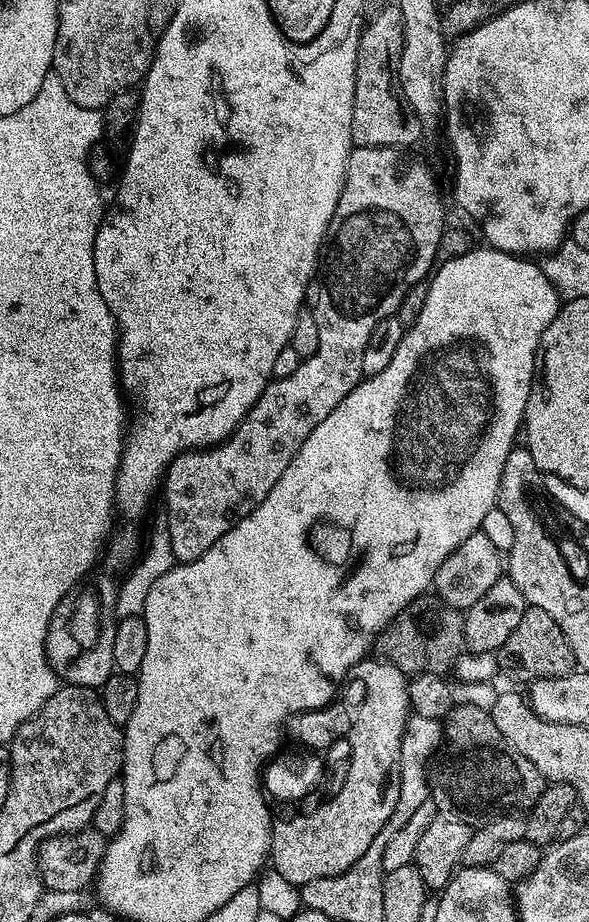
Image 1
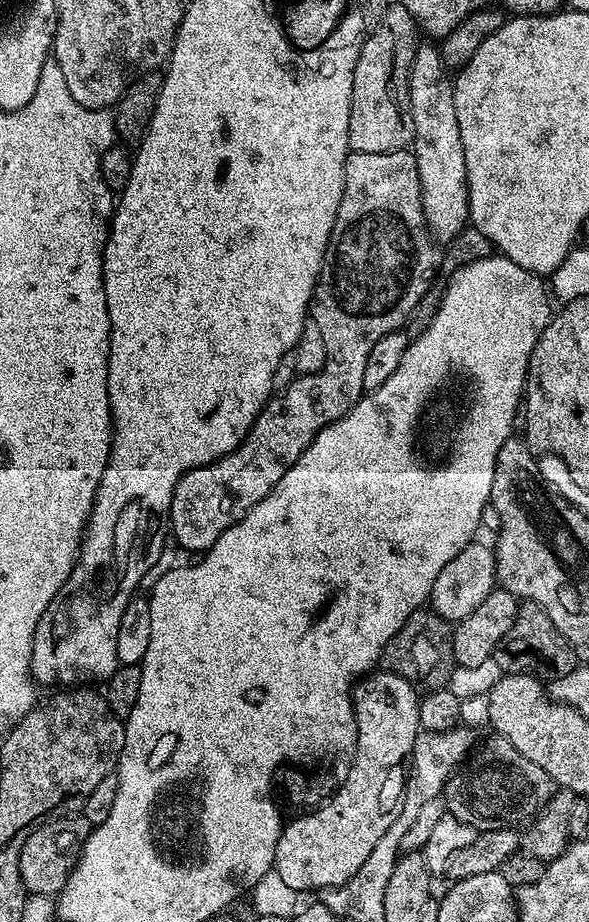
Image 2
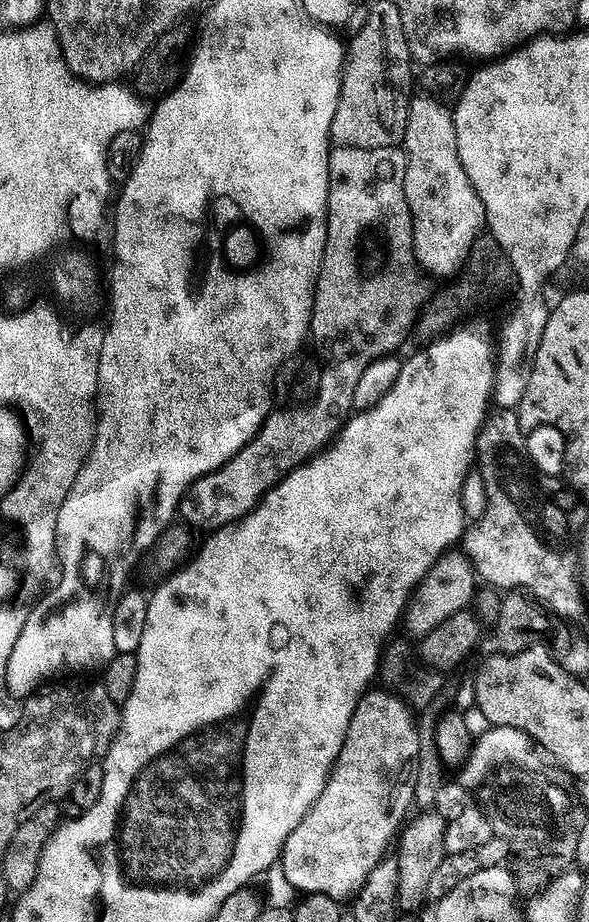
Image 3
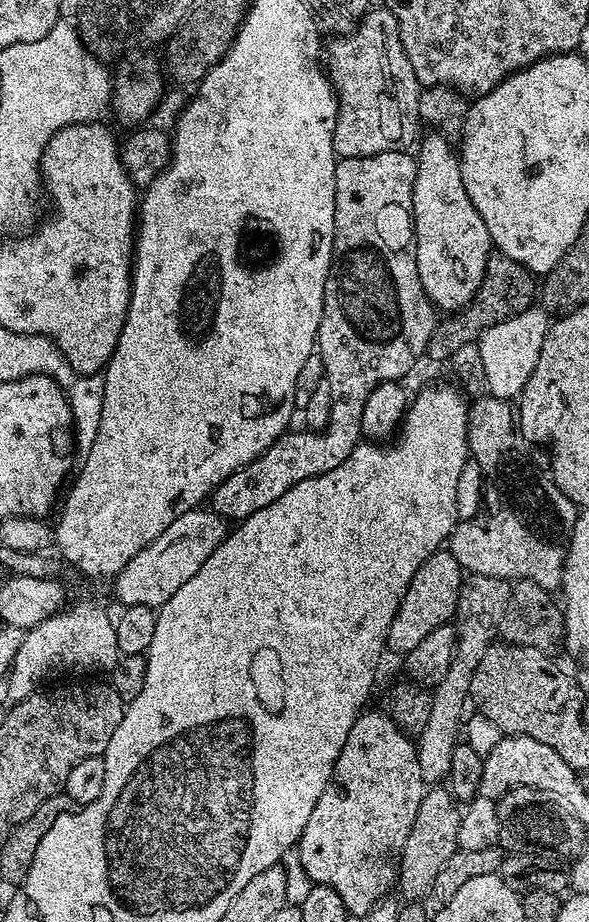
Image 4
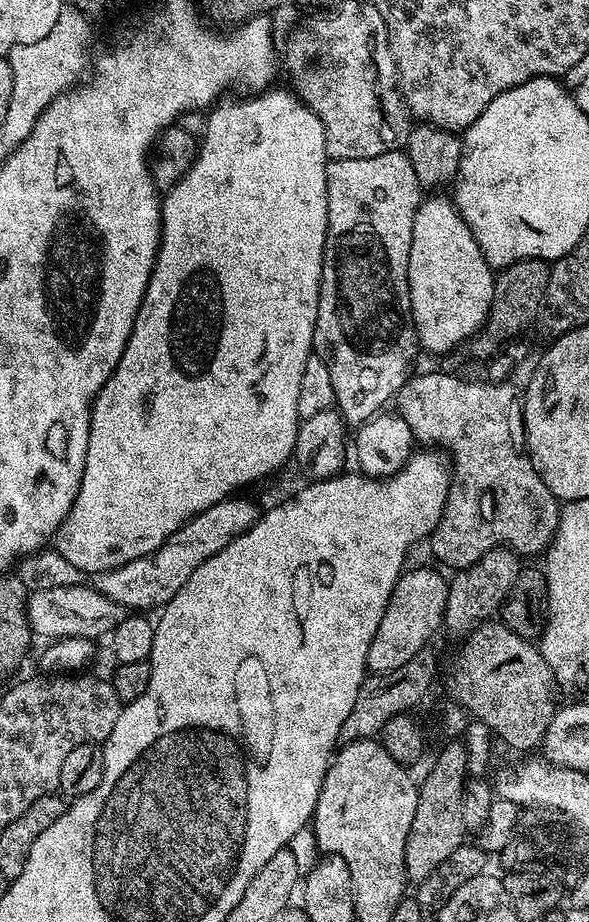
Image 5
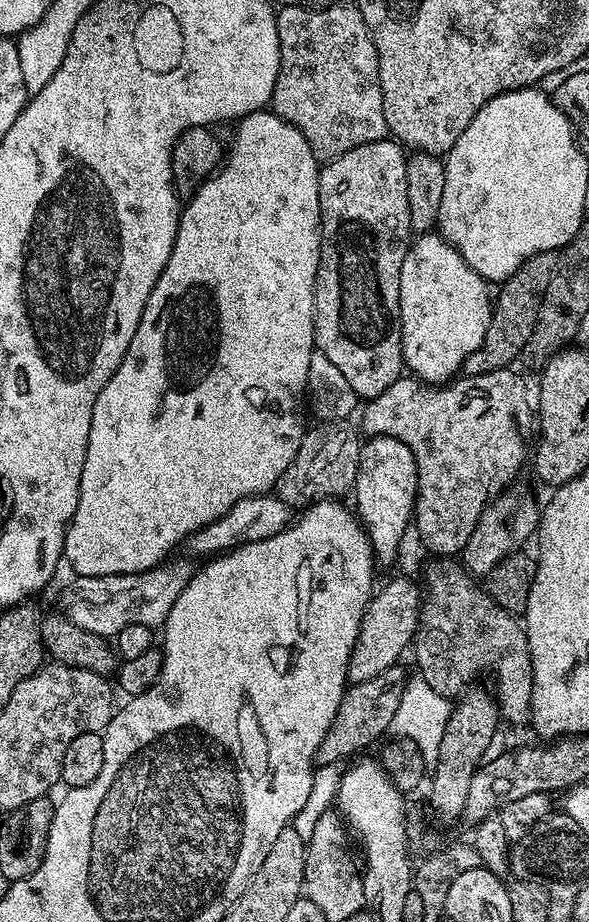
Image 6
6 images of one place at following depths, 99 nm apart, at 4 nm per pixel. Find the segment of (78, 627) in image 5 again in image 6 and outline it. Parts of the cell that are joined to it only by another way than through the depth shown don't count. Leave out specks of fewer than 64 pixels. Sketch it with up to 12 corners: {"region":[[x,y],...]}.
{"region":[[163,564],[81,577],[64,602],[83,632],[161,627],[192,576]]}

